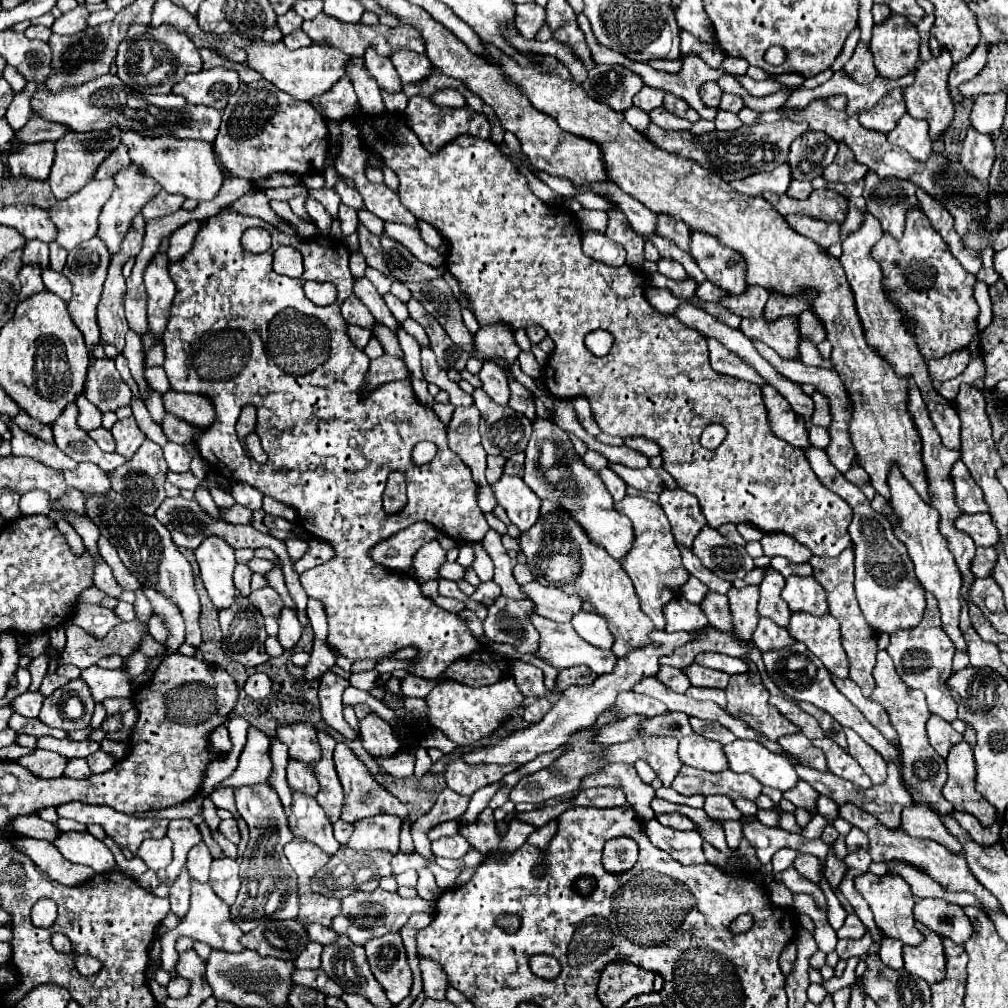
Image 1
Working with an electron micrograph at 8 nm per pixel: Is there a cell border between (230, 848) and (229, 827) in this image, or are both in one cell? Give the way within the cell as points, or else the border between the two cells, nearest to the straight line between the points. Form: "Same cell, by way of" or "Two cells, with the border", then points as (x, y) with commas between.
Two cells, with the border (218, 830), (223, 835), (225, 835), (225, 837), (227, 837), (229, 841), (232, 841), (233, 843), (235, 843), (235, 845), (237, 845)

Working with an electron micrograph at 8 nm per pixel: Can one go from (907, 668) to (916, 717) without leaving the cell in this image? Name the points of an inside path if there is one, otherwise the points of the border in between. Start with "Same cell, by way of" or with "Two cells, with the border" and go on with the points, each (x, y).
Two cells, with the border (886, 650), (894, 661), (896, 672), (905, 682), (905, 685), (914, 690), (921, 690), (925, 694), (929, 711), (932, 714)

